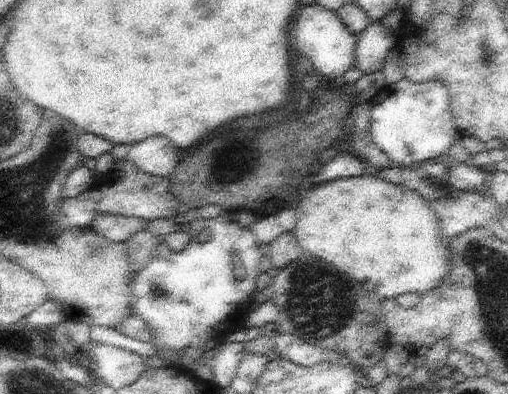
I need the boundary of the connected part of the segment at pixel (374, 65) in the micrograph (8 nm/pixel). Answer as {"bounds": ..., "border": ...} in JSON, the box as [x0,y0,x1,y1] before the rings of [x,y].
{"bounds":[355,21,398,75],"border":[[[372,21],[372,23],[358,36],[355,66],[363,75],[382,71],[385,58],[391,49],[397,47],[397,45],[398,39],[396,35],[393,35],[381,21]]]}

